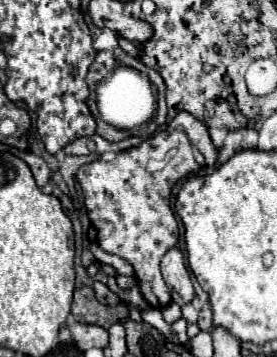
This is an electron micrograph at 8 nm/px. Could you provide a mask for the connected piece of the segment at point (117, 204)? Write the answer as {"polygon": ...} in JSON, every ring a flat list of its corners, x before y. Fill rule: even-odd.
{"polygon":[[181,111,167,125,167,131,145,139,141,145,117,153,113,161,93,161,81,165,77,171,77,181,81,183,85,195,85,209,91,223,97,227,97,241,107,253,127,259,135,267,139,279,139,289,151,307,165,307,171,301,169,287,161,277,161,257,177,245,179,227,171,211,171,189,173,185,195,173,199,163,195,161,195,149,205,157,205,165,215,165,217,149,211,143,207,127,197,121,191,113],[177,149,175,157,159,173,147,173,147,161,165,157,167,151]]}

